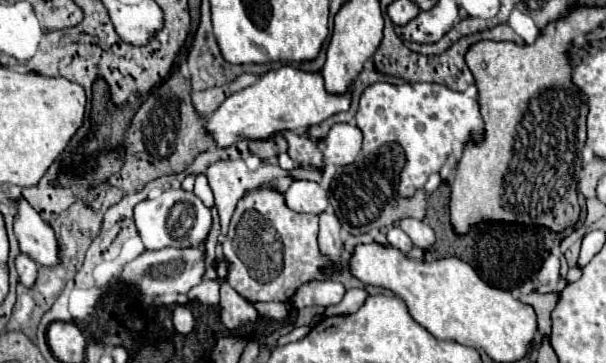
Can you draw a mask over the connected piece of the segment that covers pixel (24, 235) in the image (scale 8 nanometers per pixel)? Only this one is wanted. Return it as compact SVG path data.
M22 199L16 215L16 237L24 255L32 257L42 267L54 267L60 263L60 245L54 229L42 221L42 217Z

